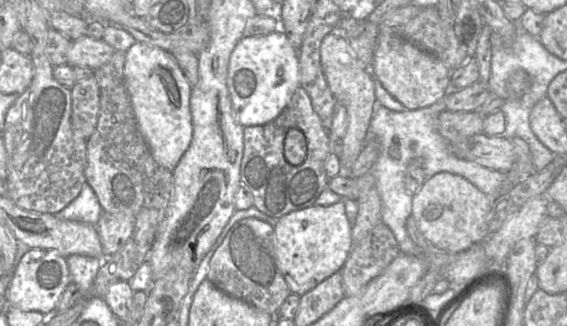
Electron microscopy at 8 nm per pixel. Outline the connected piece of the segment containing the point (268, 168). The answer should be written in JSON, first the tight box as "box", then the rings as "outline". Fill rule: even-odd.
{"box":[241,87,337,220],"outline":[[[298,87],[276,119],[264,125],[244,128],[241,186],[251,191],[255,208],[277,220],[292,211],[314,206],[316,199],[327,187],[325,163],[337,145],[330,140],[328,130],[314,111],[308,93]],[[291,128],[300,129],[307,140],[306,158],[297,166],[291,165],[284,156],[284,140]]]}

